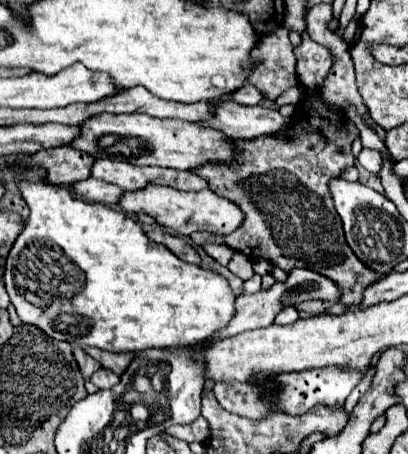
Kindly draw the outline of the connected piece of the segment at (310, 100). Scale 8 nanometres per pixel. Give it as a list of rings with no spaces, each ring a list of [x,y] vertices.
[[[304,29],[302,43],[294,49],[294,55],[298,61],[298,83],[304,93],[298,107],[310,107],[294,117],[298,135],[294,135],[294,139],[270,139],[270,135],[262,139],[234,139],[234,143],[238,143],[238,159],[234,159],[234,163],[206,163],[206,167],[196,167],[192,173],[206,179],[216,195],[236,203],[244,213],[244,221],[242,227],[230,235],[194,233],[192,239],[200,247],[202,243],[224,243],[252,261],[264,257],[284,271],[294,267],[318,271],[340,285],[342,303],[346,307],[358,307],[358,303],[362,303],[362,291],[382,275],[370,271],[370,267],[350,251],[328,191],[328,181],[338,177],[342,169],[354,165],[350,149],[356,135],[348,129],[340,109],[322,99],[322,83],[332,67],[328,49],[314,43]]]

